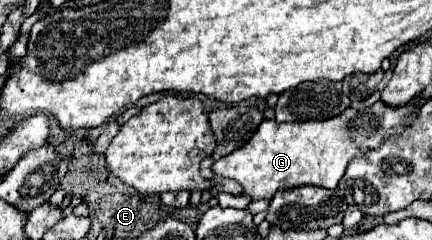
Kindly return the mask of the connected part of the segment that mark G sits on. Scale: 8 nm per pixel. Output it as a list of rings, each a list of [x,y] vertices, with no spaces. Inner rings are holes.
[[[377,101],[365,111],[345,109],[341,115],[325,121],[277,123],[275,119],[265,119],[247,145],[213,163],[213,173],[239,181],[245,187],[245,195],[253,199],[271,199],[279,189],[295,185],[335,189],[353,157],[367,149],[379,149],[383,141],[405,129],[403,119],[411,115],[411,109],[413,103],[389,107]]]

